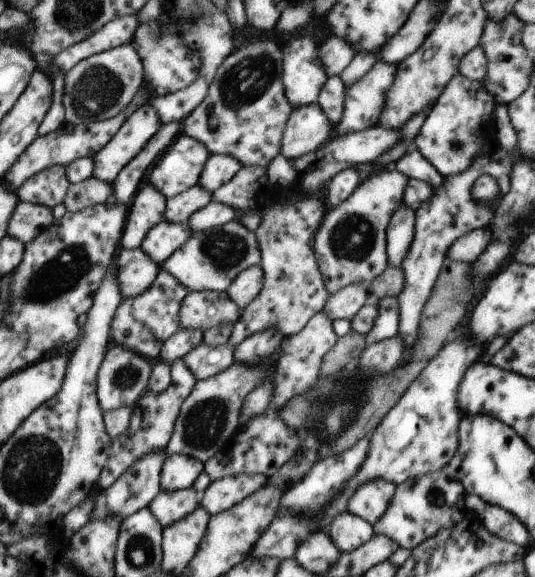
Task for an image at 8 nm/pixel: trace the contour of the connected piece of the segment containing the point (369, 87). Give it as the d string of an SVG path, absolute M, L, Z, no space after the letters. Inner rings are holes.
M378 59L373 68L360 80L346 88L343 116L334 127L335 134L350 134L378 125L386 104L386 90L392 86L396 65Z

